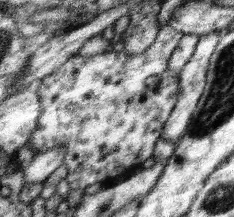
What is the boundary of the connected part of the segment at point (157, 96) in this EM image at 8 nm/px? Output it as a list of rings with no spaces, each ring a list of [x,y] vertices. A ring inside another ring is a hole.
[[[162,26],[151,47],[138,55],[127,55],[124,51],[115,53],[111,49],[89,57],[75,55],[34,86],[40,97],[42,110],[29,145],[36,154],[55,149],[57,145],[65,147],[63,165],[67,167],[68,174],[64,181],[67,181],[71,190],[85,191],[85,187],[93,186],[93,183],[119,177],[153,155],[155,143],[162,136],[181,91],[179,73],[169,70],[169,61],[183,36],[182,31]],[[155,75],[160,76],[160,83],[150,89],[145,84],[145,79]]]

